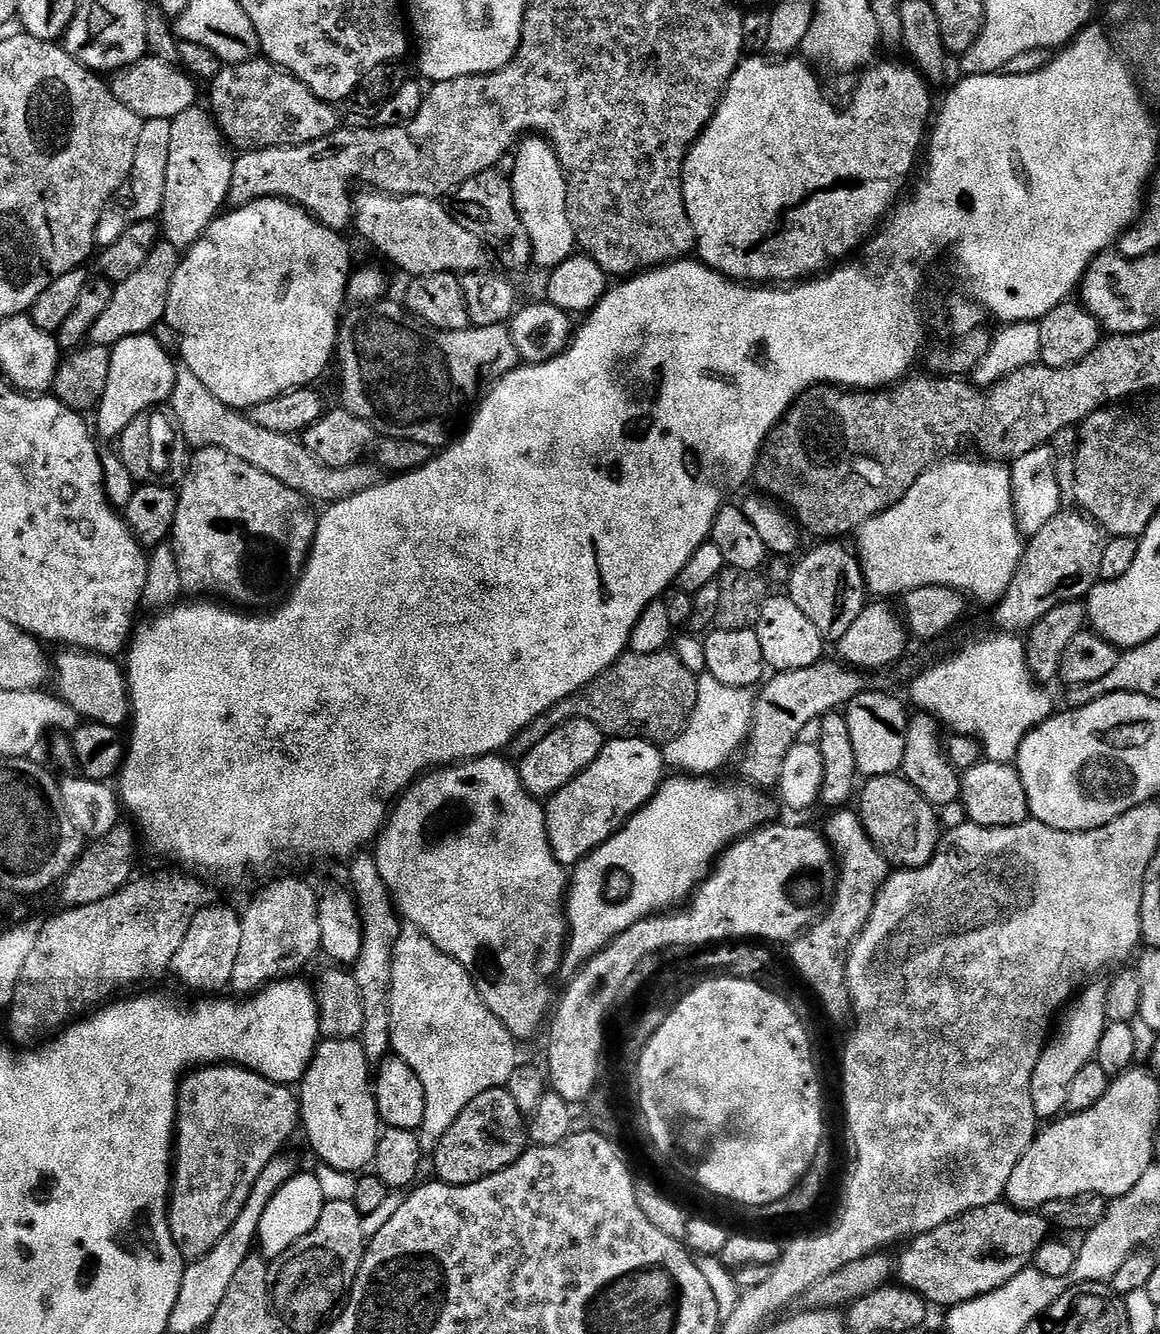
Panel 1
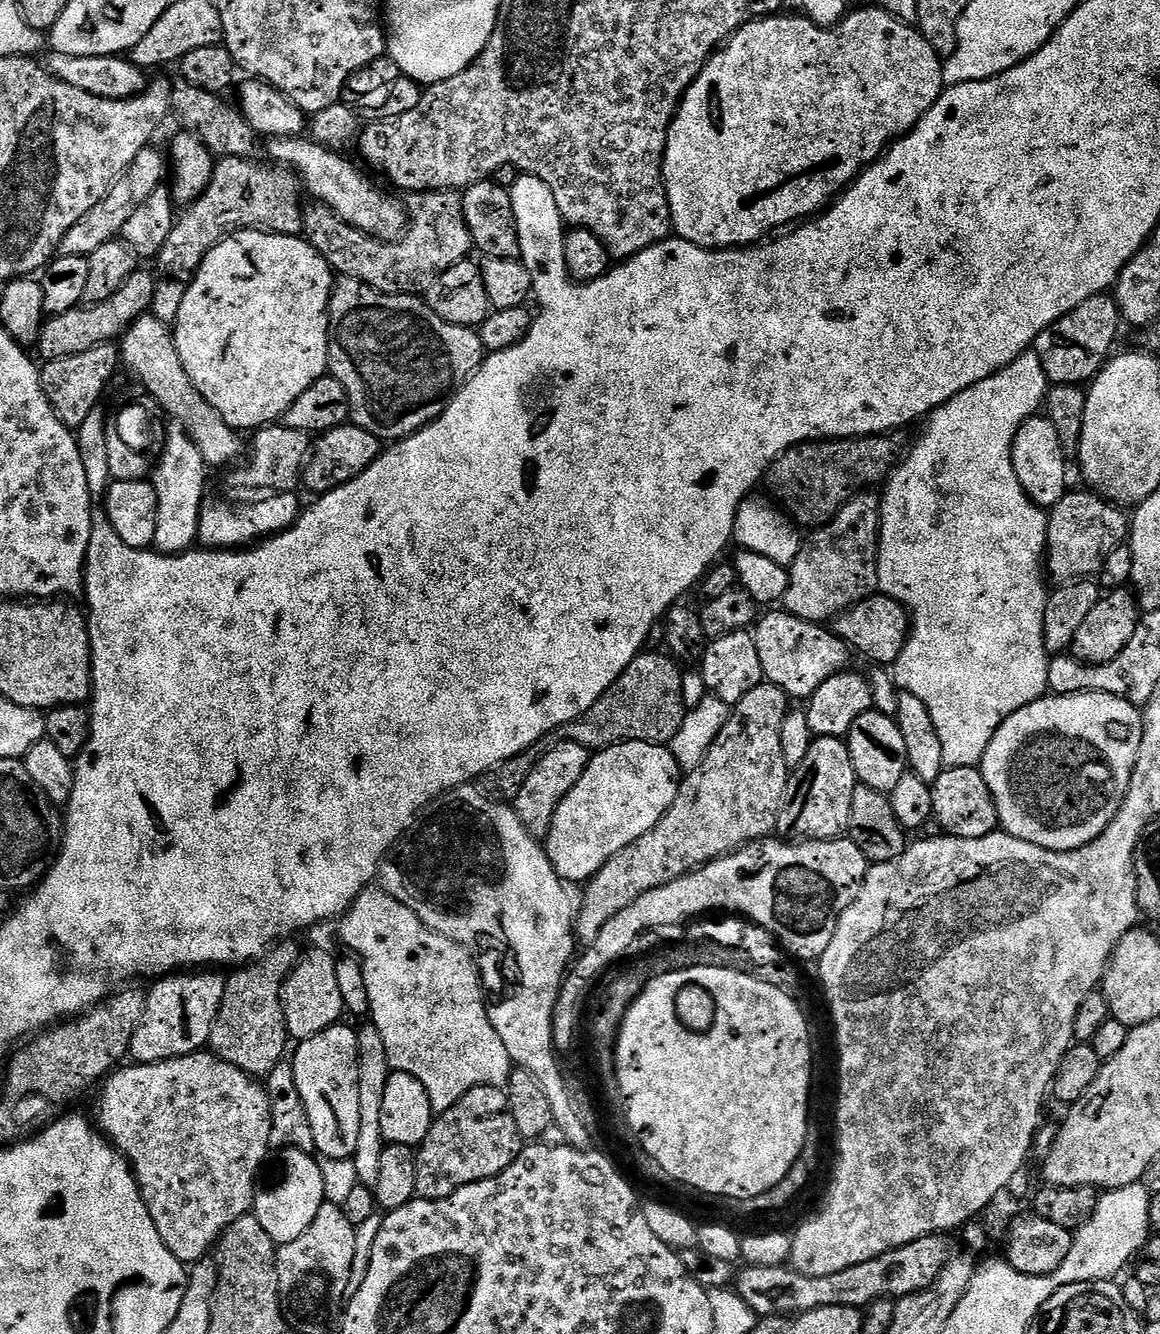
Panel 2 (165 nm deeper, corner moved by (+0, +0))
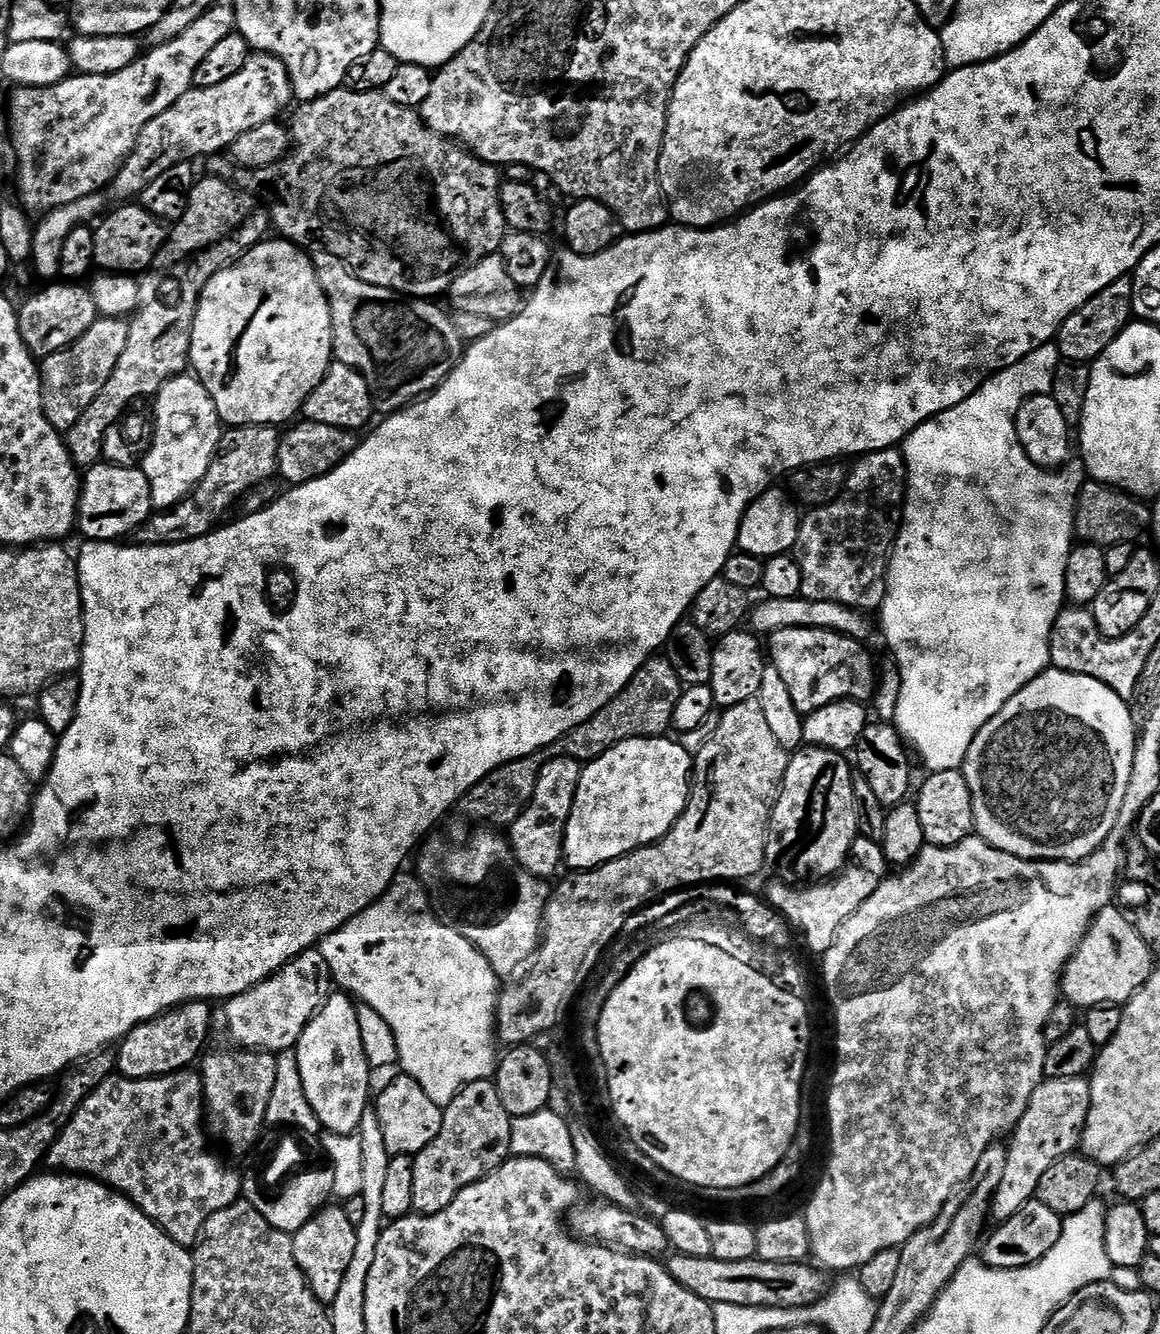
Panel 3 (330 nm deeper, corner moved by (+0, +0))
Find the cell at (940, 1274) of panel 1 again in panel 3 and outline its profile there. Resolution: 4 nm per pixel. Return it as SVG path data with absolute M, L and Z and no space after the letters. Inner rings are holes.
M672 1254L667 1257L666 1267L674 1280L686 1286L690 1294L698 1294L710 1305L729 1304L730 1306L762 1306L763 1308L806 1308L815 1304L830 1287L830 1280L823 1276L825 1273L819 1267L811 1268L811 1263L801 1262L766 1262L759 1258L743 1260L742 1262L726 1262L717 1256L694 1258L690 1254Z

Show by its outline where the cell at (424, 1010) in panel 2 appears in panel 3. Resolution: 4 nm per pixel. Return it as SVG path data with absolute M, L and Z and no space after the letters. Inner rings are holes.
M401 874L397 876L392 885L371 906L362 910L362 914L350 918L350 922L346 922L346 926L334 930L334 934L330 934L320 941L318 951L322 954L322 958L326 958L326 966L330 966L332 982L337 989L351 994L357 1001L369 1004L374 1010L378 1010L378 1014L382 1014L382 1019L388 1023L390 1030L394 1030L394 1042L398 1042L398 1054L400 1055L398 1064L403 1075L414 1078L418 1082L418 1086L422 1086L422 1090L426 1090L426 1094L439 1108L447 1108L448 1103L470 1082L492 1080L495 1077L498 1063L496 1005L500 1003L501 981L490 966L488 959L467 938L458 934L458 930L454 930L449 924L444 923L443 919L437 915L427 889L415 875Z

